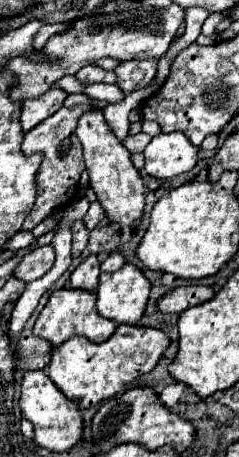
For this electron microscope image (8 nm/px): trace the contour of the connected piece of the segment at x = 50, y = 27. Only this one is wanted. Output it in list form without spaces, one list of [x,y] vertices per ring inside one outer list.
[[[67,23],[45,24],[39,29],[39,31],[34,37],[34,48],[38,50],[42,49],[51,36],[68,30],[70,26],[71,24],[68,25]]]

